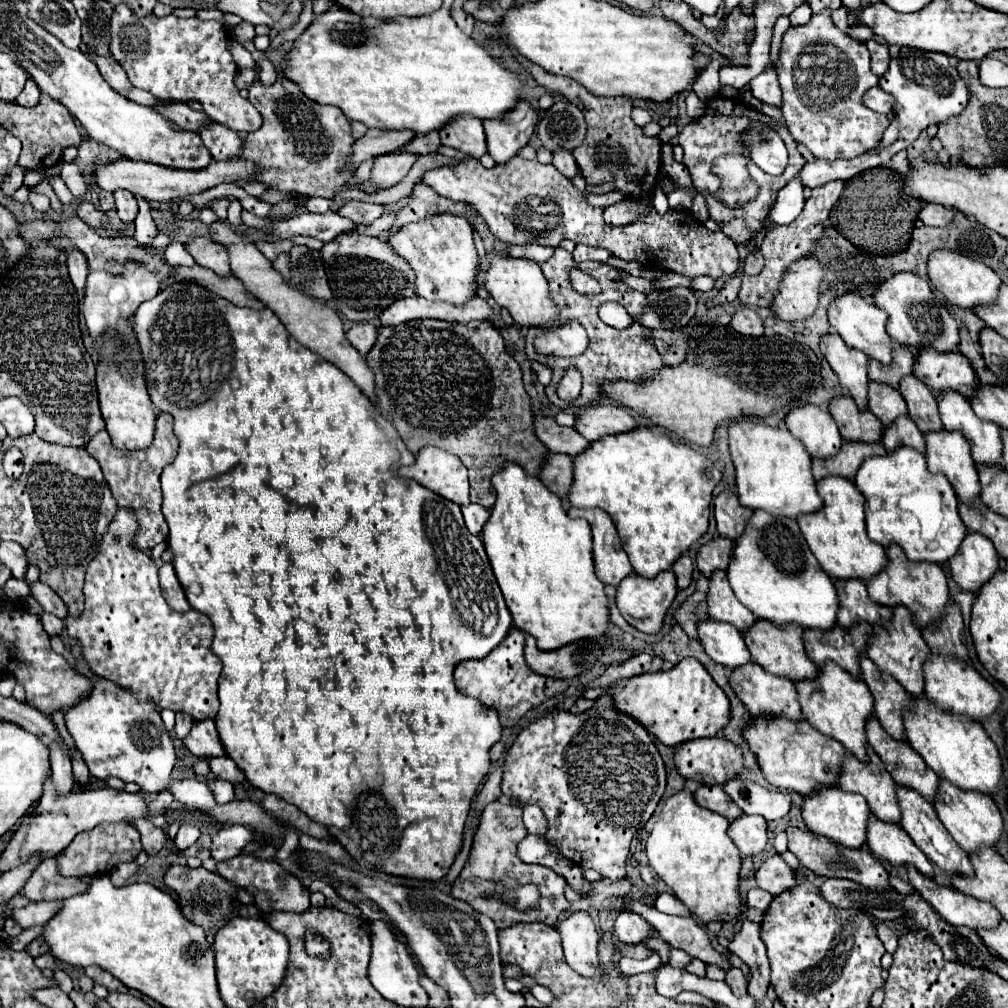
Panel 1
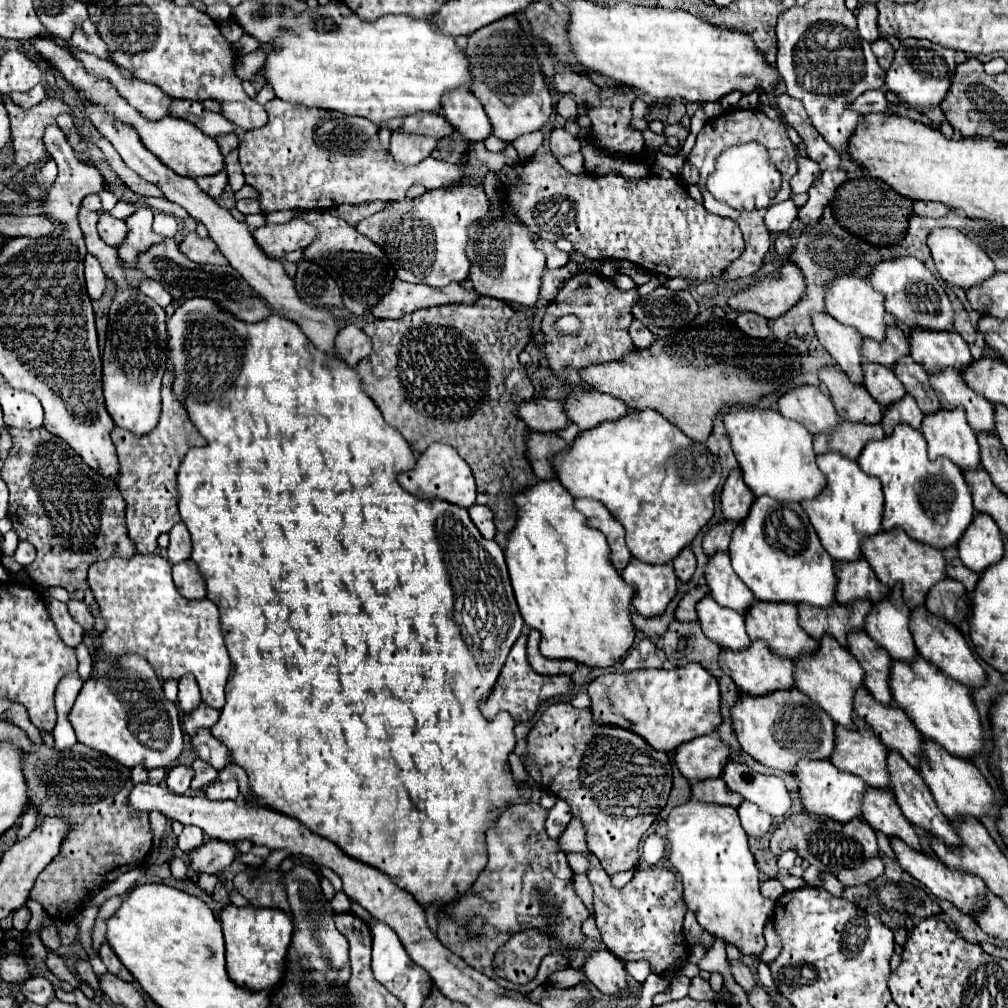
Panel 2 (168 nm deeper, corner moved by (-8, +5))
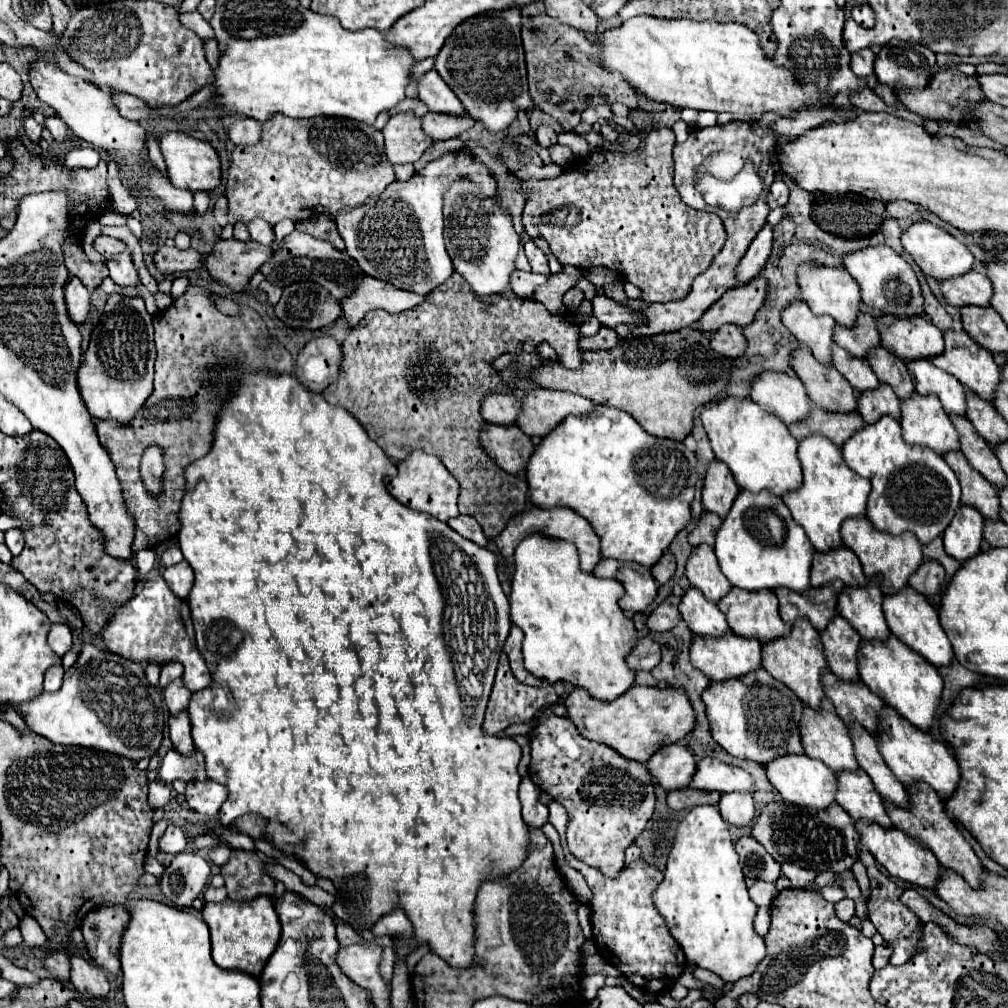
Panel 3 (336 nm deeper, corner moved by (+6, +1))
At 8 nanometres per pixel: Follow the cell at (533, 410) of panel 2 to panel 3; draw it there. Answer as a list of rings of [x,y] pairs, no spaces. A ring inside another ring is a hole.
[[[492,393],[482,399],[482,419],[486,423],[514,425],[520,413],[520,401],[508,393]]]

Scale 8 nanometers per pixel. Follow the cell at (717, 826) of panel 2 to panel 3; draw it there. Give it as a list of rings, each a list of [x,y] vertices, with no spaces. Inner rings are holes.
[[[714,805],[696,807],[678,825],[664,881],[654,891],[654,907],[664,917],[664,923],[684,951],[686,961],[716,973],[724,983],[736,983],[738,979],[752,975],[758,961],[766,957],[764,939],[754,931],[758,907],[748,897],[728,823]]]

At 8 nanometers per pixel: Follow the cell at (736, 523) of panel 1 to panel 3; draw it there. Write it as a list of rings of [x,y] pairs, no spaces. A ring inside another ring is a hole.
[[[712,461],[706,469],[704,487],[702,487],[702,503],[706,511],[712,511],[720,517],[726,517],[740,487],[736,485],[730,469],[722,461]]]

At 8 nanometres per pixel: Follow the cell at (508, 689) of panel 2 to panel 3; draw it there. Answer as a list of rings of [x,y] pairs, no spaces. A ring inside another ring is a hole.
[[[502,653],[498,673],[496,673],[496,681],[494,681],[494,687],[492,687],[492,695],[490,695],[488,709],[486,709],[484,733],[486,735],[496,735],[512,723],[528,723],[534,717],[536,711],[540,711],[546,705],[562,701],[562,697],[564,697],[564,683],[554,683],[554,685],[544,685],[544,687],[528,687],[528,685],[520,683],[510,671],[508,657]]]

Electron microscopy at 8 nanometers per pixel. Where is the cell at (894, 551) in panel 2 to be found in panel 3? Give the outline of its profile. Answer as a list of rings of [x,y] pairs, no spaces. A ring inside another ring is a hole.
[[[866,517],[846,519],[846,523],[842,523],[842,543],[858,555],[868,579],[880,575],[880,589],[884,595],[900,591],[908,583],[908,577],[922,565],[922,545],[914,535],[890,535],[878,531]]]

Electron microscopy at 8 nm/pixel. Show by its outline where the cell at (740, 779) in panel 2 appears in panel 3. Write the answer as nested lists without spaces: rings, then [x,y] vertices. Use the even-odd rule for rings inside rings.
[[[704,757],[696,763],[694,779],[688,785],[690,789],[704,789],[704,791],[748,791],[754,793],[752,777],[734,765],[726,765],[716,757]]]

